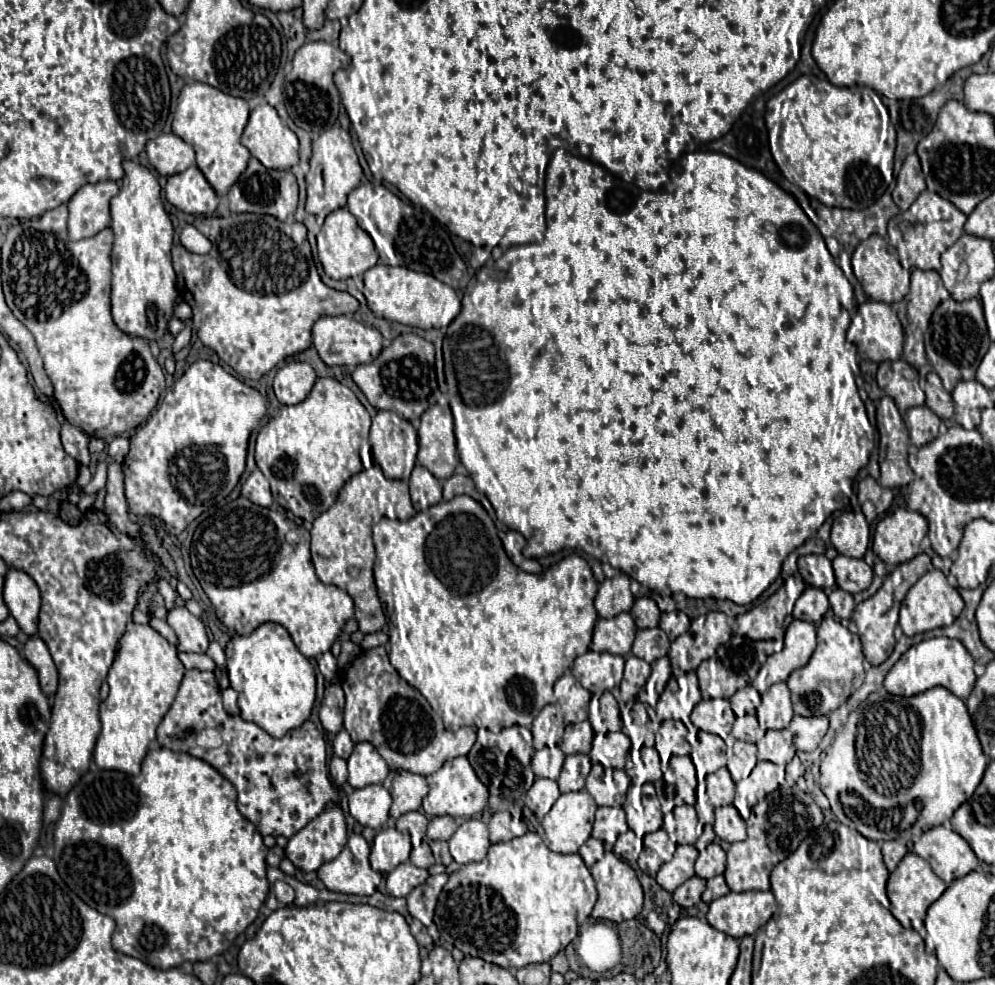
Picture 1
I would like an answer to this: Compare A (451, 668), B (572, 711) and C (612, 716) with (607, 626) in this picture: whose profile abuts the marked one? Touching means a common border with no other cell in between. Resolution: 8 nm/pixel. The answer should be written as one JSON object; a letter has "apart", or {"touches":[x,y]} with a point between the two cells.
{"A":{"touches":[592,633]},"B":"apart","C":"apart"}

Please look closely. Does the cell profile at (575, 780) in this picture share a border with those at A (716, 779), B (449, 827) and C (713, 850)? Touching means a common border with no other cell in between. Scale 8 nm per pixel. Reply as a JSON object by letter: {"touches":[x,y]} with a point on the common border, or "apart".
{"A":"apart","B":"apart","C":"apart"}

